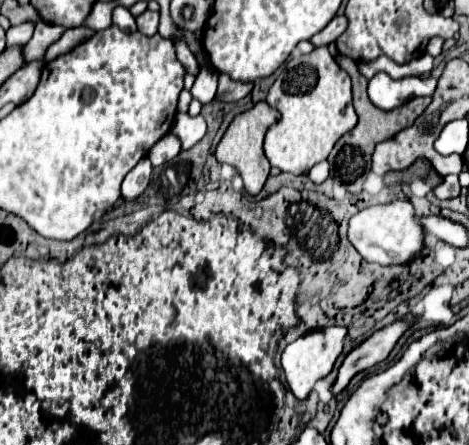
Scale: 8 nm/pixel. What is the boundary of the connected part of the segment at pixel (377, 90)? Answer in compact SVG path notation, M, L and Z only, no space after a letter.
M377 72L369 80L369 98L381 110L393 110L405 104L409 98L431 96L435 92L435 86L437 86L437 80L431 76L393 80L385 72Z

